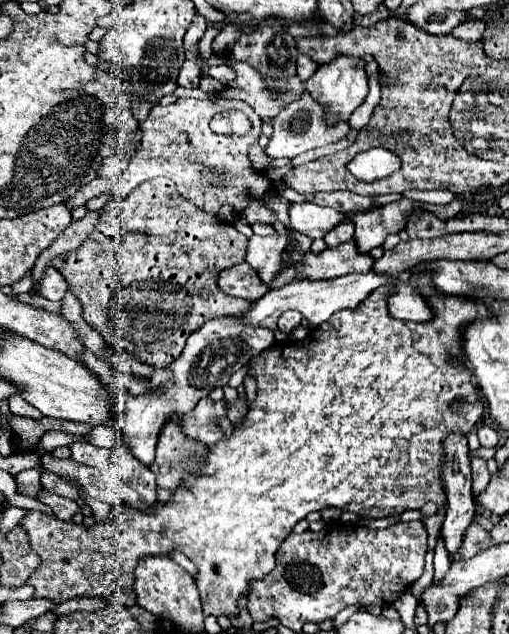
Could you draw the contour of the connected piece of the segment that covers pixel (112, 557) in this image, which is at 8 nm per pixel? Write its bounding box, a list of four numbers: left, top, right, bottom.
[20,274,490,616]

